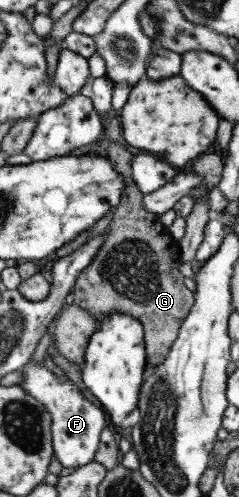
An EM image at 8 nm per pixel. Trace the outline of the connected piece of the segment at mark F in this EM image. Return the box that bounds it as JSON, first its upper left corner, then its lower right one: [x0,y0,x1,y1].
[19,361,104,469]

